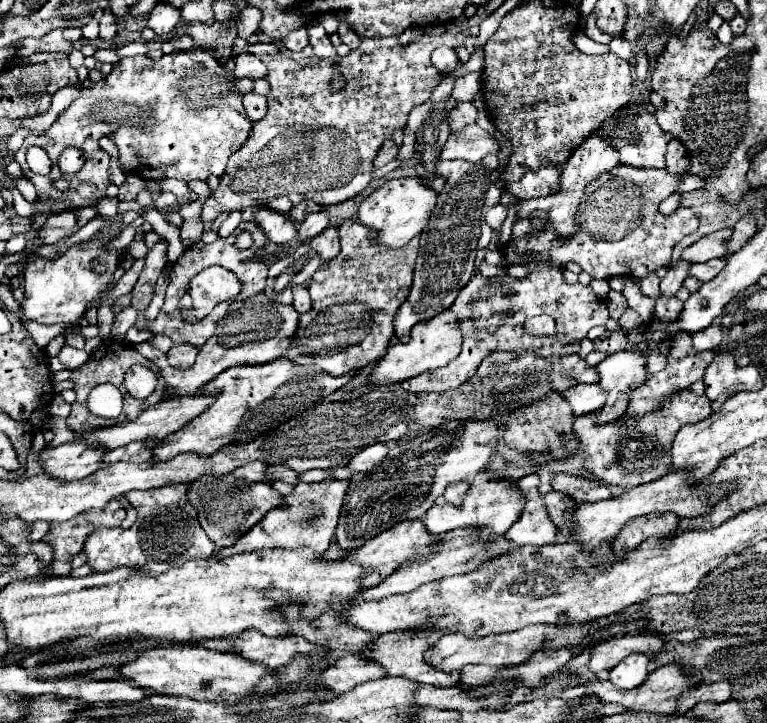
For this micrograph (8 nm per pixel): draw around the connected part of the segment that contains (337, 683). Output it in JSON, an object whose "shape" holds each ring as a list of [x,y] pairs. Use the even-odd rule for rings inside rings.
{"shape":[[[347,654],[341,660],[337,660],[333,666],[329,666],[321,674],[319,682],[329,690],[347,692],[356,685],[365,684],[369,680],[379,680],[383,676],[387,676],[387,670],[381,664],[365,656]]]}

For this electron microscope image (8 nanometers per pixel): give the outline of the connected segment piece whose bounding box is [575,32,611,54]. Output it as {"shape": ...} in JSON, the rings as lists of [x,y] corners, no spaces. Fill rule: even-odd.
{"shape":[[[579,32],[579,34],[575,36],[575,46],[577,46],[583,54],[609,54],[609,52],[611,52],[607,44],[597,44],[597,42],[593,42],[591,38],[585,36],[585,32]]]}

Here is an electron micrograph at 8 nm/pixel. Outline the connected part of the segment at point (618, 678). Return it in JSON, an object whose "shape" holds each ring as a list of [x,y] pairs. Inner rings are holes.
{"shape":[[[631,654],[627,656],[627,660],[621,660],[609,674],[609,680],[619,686],[619,688],[625,688],[625,690],[631,690],[631,688],[637,688],[641,686],[647,676],[649,676],[649,670],[647,670],[647,664],[649,664],[649,658],[645,654]]]}

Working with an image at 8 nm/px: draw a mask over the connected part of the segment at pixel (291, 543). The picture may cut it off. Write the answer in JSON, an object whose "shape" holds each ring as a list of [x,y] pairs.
{"shape":[[[329,478],[323,482],[313,482],[313,484],[299,482],[295,486],[293,494],[285,496],[287,508],[275,508],[275,512],[269,512],[263,518],[263,522],[259,522],[239,544],[235,544],[235,548],[223,548],[215,558],[239,554],[239,552],[251,552],[251,550],[259,550],[259,548],[295,550],[295,548],[303,548],[303,546],[319,552],[319,556],[321,556],[329,548],[329,544],[335,536],[335,528],[337,528],[337,520],[339,520],[339,512],[341,512],[341,504],[343,504],[347,486],[349,486],[347,480],[335,480],[335,478]]]}

